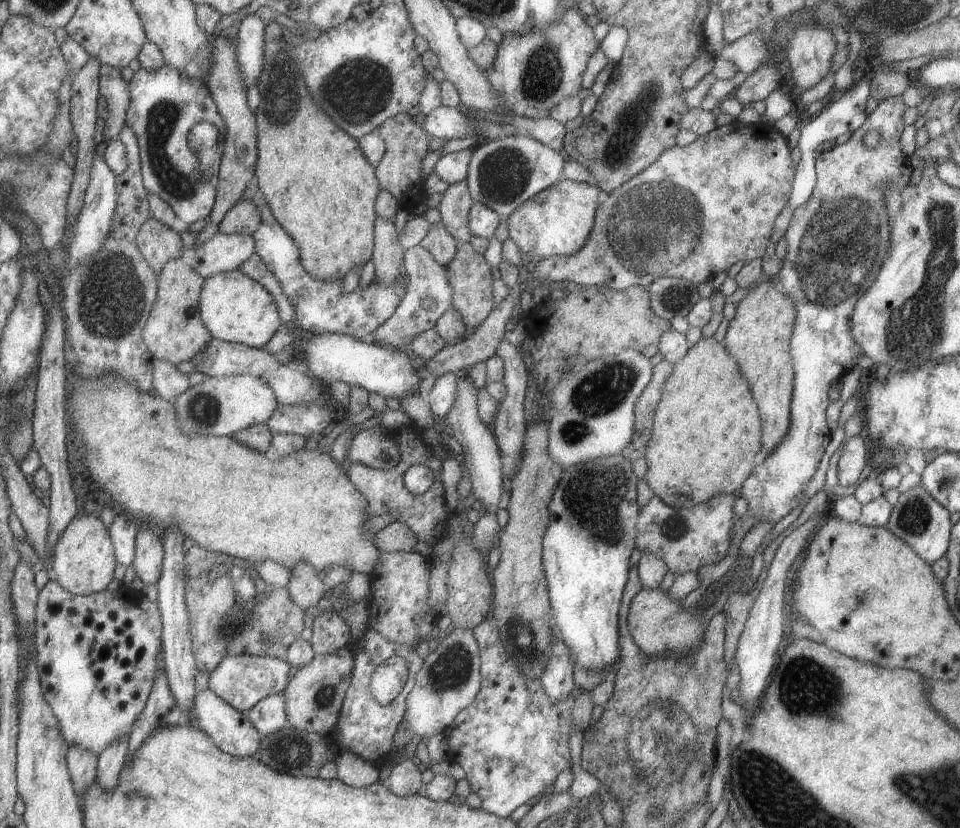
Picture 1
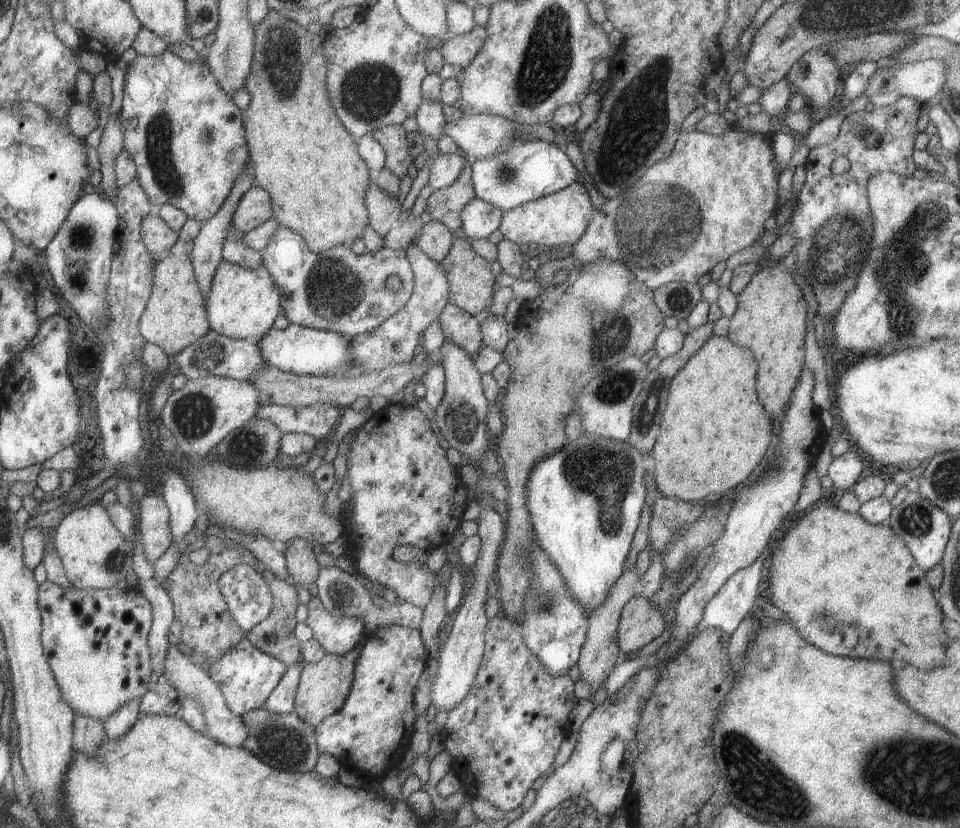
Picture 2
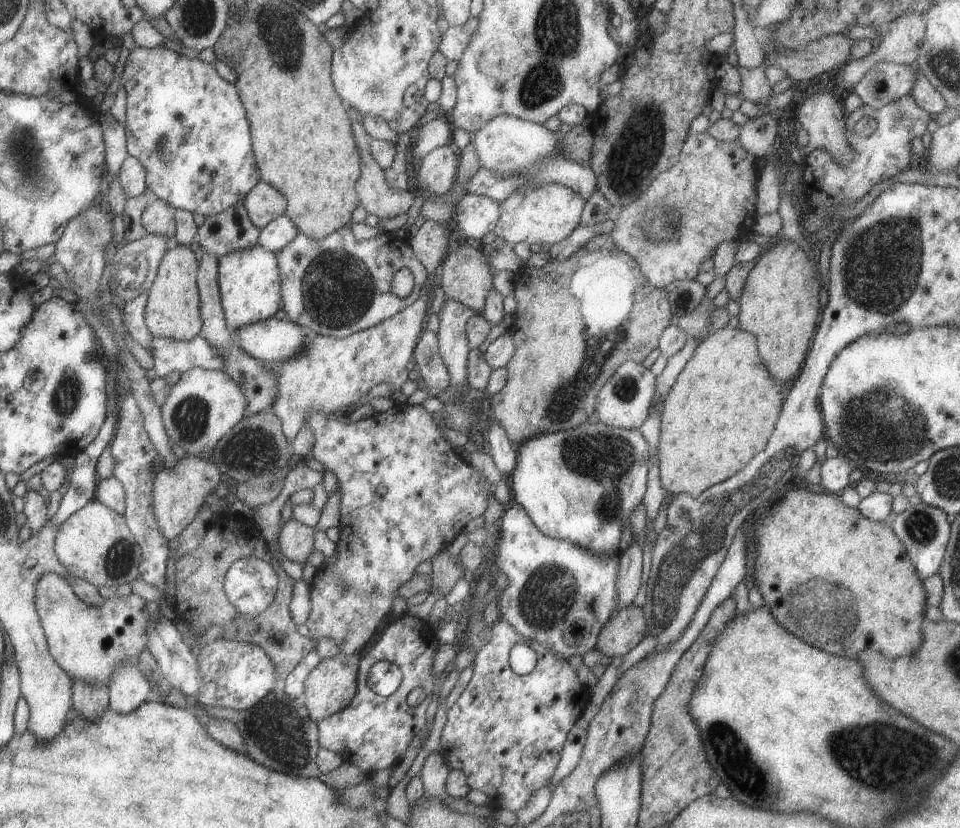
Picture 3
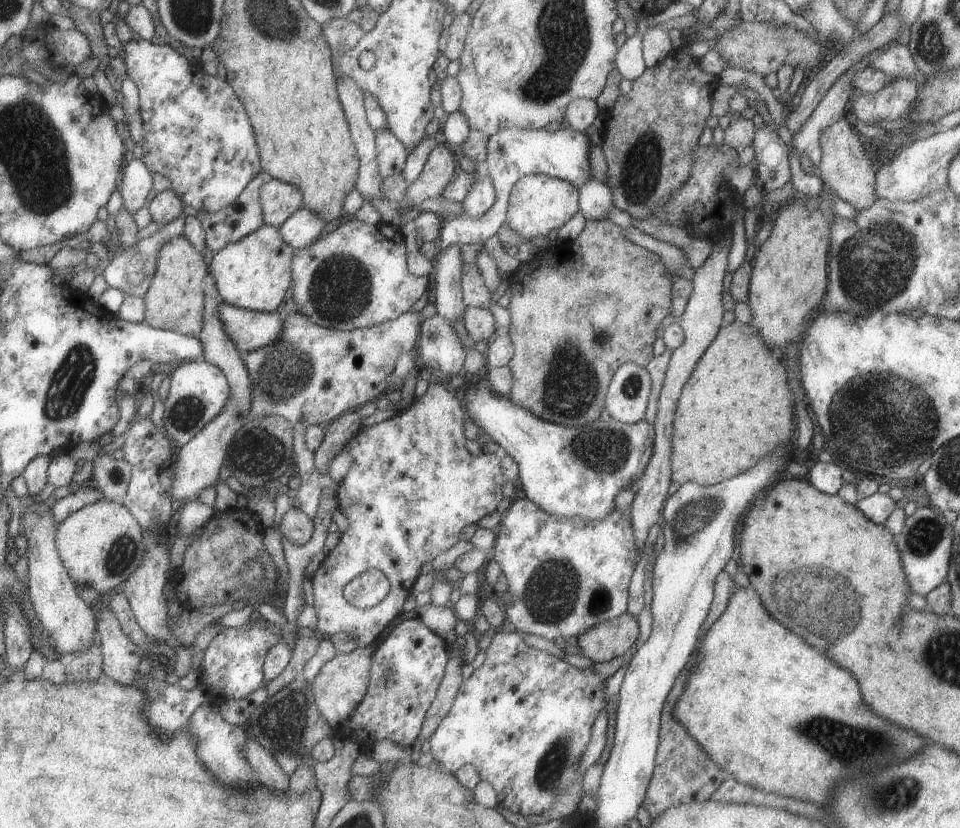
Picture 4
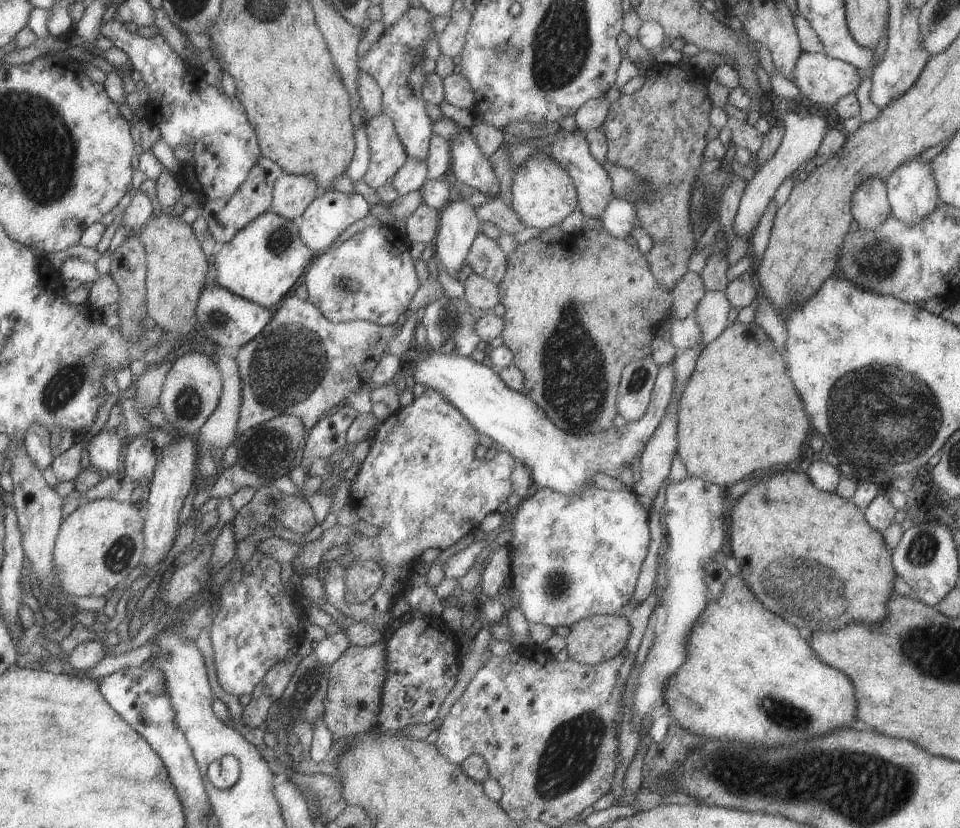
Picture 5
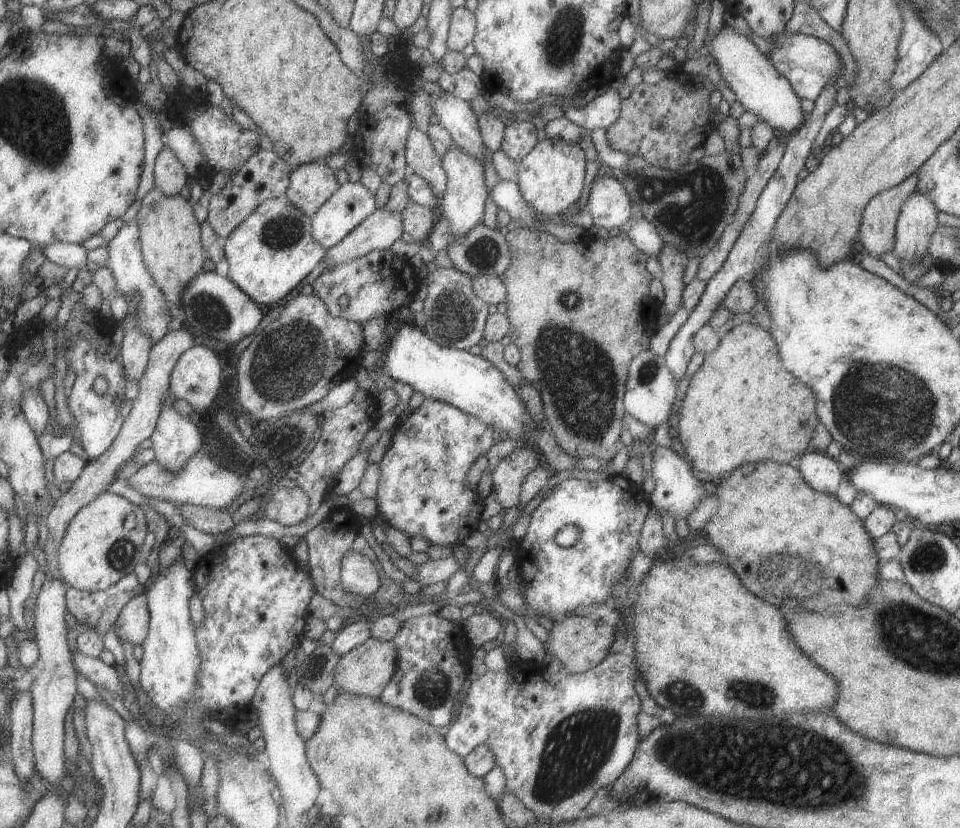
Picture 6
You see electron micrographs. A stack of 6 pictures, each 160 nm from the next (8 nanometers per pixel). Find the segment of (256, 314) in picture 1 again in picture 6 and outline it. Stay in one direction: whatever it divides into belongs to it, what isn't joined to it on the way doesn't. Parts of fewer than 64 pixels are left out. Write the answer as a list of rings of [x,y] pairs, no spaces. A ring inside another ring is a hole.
[[[283,194],[280,197],[269,199],[246,216],[230,235],[222,240],[223,252],[228,262],[227,278],[234,282],[251,300],[257,304],[275,304],[287,296],[313,268],[326,251],[312,237],[312,215],[306,215],[296,209]]]

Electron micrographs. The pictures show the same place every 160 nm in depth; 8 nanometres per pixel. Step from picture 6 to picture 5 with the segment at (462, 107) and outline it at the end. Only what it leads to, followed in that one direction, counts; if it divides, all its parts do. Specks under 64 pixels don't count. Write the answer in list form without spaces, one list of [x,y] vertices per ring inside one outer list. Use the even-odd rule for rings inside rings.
[[[461,127],[449,139],[451,155],[450,170],[457,181],[467,186],[476,188],[481,194],[495,198],[500,191],[500,186],[486,157],[477,146],[467,127]]]

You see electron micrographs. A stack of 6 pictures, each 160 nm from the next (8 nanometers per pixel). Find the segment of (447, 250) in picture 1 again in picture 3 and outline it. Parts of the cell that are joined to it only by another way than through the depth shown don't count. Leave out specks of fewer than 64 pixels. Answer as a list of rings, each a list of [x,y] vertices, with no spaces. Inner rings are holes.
[[[425,219],[419,226],[415,236],[408,238],[408,244],[423,265],[427,274],[435,274],[439,264],[442,263],[447,236],[441,223],[431,219]]]

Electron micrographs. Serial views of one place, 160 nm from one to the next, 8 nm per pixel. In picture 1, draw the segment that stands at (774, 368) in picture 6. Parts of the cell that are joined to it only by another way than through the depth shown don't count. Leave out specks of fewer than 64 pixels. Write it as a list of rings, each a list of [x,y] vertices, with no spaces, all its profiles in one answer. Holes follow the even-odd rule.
[[[701,337],[691,344],[685,356],[672,364],[671,374],[662,386],[646,453],[647,472],[643,480],[665,504],[688,509],[715,495],[732,494],[740,488],[755,466],[755,453],[761,448],[761,422],[758,408],[749,394],[748,382],[722,342]]]

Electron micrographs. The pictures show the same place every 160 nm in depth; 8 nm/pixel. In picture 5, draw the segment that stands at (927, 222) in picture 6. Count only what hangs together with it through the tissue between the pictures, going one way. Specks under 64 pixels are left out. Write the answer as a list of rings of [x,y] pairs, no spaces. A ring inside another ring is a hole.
[[[918,155],[894,168],[883,181],[886,184],[886,197],[890,204],[891,216],[910,227],[921,222],[921,219],[924,219],[927,215],[930,215],[937,204],[939,204],[938,190],[928,164],[921,161]]]

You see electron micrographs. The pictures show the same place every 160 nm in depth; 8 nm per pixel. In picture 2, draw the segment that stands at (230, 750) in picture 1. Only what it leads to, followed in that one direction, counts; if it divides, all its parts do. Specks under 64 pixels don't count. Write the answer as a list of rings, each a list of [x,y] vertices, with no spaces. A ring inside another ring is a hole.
[[[174,645],[168,646],[164,658],[164,674],[176,690],[179,697],[189,697],[196,700],[202,708],[202,713],[207,725],[205,736],[222,742],[228,747],[241,747],[242,742],[248,737],[246,726],[241,717],[235,716],[226,705],[223,693],[219,687],[208,677],[201,667],[193,664],[181,649]]]

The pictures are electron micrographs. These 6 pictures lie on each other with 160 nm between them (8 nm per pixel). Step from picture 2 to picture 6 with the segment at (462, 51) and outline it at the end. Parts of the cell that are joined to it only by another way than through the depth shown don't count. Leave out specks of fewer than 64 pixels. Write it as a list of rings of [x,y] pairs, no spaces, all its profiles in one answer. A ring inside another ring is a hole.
[[[456,7],[451,11],[450,25],[446,45],[448,50],[461,51],[472,42],[476,31],[474,11],[464,7]]]

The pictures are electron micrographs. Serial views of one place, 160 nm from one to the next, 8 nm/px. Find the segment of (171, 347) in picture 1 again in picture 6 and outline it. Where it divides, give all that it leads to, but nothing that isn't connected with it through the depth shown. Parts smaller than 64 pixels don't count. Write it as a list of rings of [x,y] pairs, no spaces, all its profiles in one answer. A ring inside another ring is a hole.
[[[154,186],[145,194],[141,194],[140,208],[135,218],[142,261],[153,282],[171,306],[172,315],[180,316],[180,294],[187,282],[201,273],[205,260],[200,241],[200,223],[193,214],[192,204],[180,195],[165,196]]]

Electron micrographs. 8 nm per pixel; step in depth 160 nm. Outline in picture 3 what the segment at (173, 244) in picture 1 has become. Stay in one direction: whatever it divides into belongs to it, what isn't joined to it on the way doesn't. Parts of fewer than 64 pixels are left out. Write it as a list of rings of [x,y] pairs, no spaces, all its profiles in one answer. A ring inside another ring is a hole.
[[[150,199],[141,213],[140,223],[147,233],[163,235],[167,239],[173,236],[176,231],[175,211],[176,209],[168,205],[164,200]]]

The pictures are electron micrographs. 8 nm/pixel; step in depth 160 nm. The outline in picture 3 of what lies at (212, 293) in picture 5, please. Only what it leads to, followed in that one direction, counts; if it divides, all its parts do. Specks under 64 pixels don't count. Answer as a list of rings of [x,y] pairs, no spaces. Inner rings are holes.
[[[269,318],[234,330],[237,344],[263,363],[276,363],[300,353],[304,340],[303,328],[289,320]]]

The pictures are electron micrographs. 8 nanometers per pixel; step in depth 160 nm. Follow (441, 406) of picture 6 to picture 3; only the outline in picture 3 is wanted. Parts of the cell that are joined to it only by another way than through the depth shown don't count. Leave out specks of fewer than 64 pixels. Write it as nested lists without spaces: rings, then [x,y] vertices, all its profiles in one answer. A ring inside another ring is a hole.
[[[398,403],[389,410],[373,413],[369,418],[360,419],[354,423],[341,423],[334,415],[328,415],[321,411],[312,411],[306,415],[306,424],[313,431],[314,443],[310,456],[321,464],[324,470],[335,474],[337,485],[339,485],[340,496],[340,523],[338,526],[338,540],[336,542],[335,554],[321,568],[316,569],[310,585],[310,613],[304,624],[310,632],[310,638],[330,638],[338,644],[339,652],[350,655],[359,652],[369,638],[377,632],[377,624],[387,616],[391,608],[391,600],[397,595],[397,590],[404,582],[407,582],[415,573],[415,568],[423,560],[431,560],[439,551],[455,540],[455,537],[464,530],[465,524],[472,518],[481,516],[487,508],[488,498],[492,495],[493,485],[489,483],[473,466],[465,459],[461,459],[449,442],[443,438],[440,426],[435,423],[430,412],[423,409],[422,405],[409,405]],[[383,485],[386,489],[384,495],[377,494],[377,487]]]

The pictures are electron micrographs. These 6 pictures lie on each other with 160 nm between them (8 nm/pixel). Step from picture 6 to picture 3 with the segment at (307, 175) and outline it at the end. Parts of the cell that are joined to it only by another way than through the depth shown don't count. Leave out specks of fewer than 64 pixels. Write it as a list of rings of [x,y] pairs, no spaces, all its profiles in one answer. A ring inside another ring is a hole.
[[[259,180],[245,195],[244,205],[250,221],[262,229],[268,222],[284,214],[286,200],[274,186]]]

